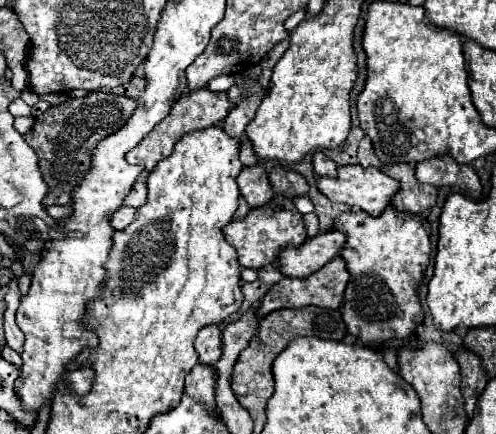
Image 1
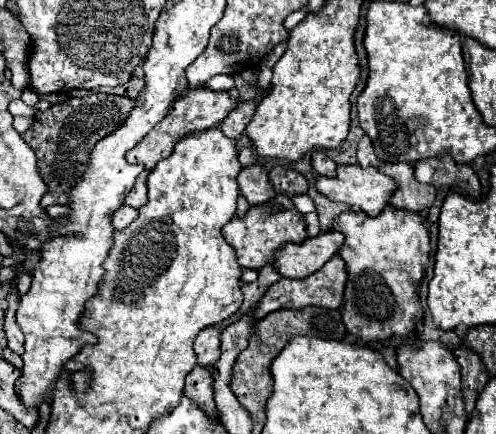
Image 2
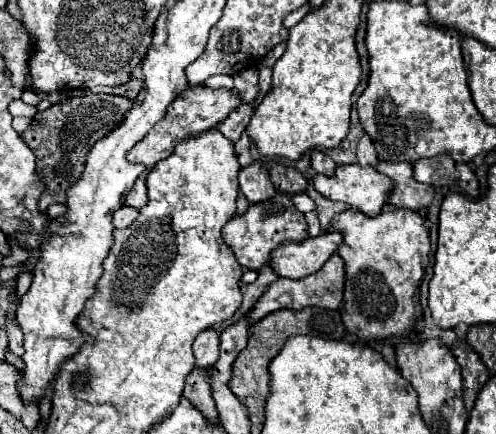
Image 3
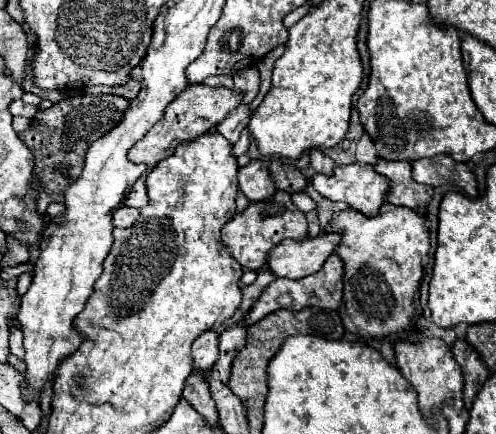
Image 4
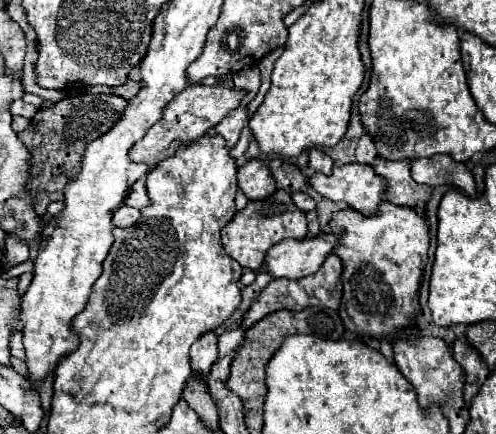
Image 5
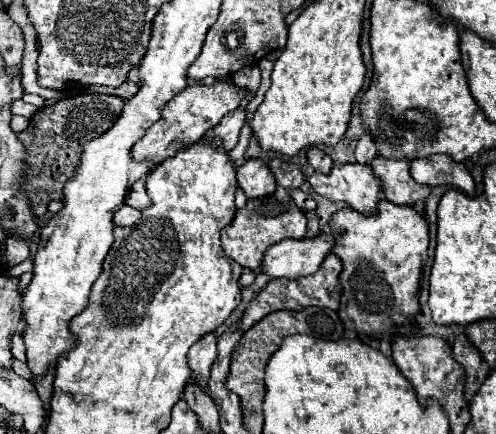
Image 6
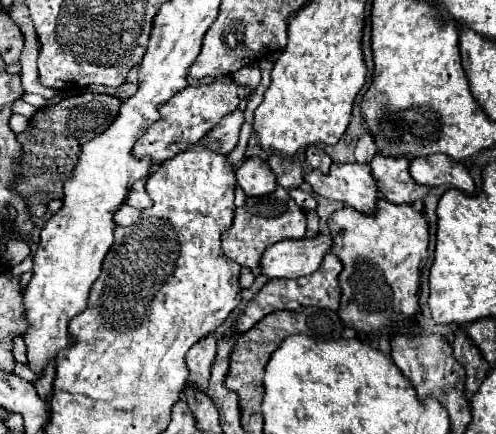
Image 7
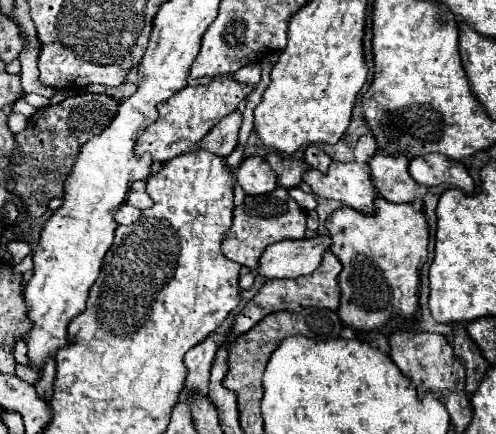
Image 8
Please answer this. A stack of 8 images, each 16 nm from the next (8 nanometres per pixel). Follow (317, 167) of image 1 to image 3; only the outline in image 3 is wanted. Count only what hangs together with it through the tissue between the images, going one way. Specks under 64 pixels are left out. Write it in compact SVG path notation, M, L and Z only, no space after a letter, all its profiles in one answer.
M312 150L312 154L310 154L310 166L314 168L314 172L324 174L324 176L332 176L334 168L336 168L336 164L330 160L330 156L322 154L320 150Z

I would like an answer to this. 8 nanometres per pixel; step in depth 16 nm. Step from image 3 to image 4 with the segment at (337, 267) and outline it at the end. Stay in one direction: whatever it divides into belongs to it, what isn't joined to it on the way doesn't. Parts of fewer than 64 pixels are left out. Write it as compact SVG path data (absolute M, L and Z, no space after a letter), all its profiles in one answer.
M332 254L332 256L328 256L324 266L316 274L310 274L306 278L300 278L300 280L276 278L274 282L270 282L266 286L266 290L260 294L260 298L252 304L252 308L244 316L244 324L252 326L258 320L262 320L264 316L268 316L270 312L276 312L276 310L282 310L282 308L286 308L286 310L302 310L306 306L318 306L318 308L336 310L340 306L340 300L342 300L342 274L344 274L344 264L342 264L340 256Z

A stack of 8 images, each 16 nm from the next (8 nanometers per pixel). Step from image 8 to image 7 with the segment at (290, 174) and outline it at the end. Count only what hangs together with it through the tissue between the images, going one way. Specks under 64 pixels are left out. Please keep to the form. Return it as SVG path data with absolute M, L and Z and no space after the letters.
M270 156L268 158L276 178L278 178L278 184L286 190L292 190L292 188L298 188L302 182L304 182L304 176L302 176L302 162L296 162L296 160L288 160L288 158L280 158L280 156Z

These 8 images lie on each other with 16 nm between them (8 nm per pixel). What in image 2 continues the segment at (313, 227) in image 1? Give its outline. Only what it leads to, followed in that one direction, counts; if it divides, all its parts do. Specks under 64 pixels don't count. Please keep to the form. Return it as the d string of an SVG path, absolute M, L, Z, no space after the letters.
M310 212L304 215L307 226L308 237L315 237L320 233L320 225L316 212Z

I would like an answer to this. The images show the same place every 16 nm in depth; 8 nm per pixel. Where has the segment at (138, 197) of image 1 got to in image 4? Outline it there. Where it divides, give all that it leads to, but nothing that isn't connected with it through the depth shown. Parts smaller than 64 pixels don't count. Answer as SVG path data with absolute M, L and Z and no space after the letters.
M146 174L140 178L140 180L136 180L136 184L132 186L132 190L130 190L130 194L128 194L128 198L126 198L126 204L128 206L132 206L132 208L144 208L146 204L148 204L148 194L146 194Z

